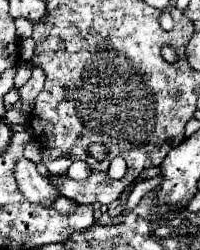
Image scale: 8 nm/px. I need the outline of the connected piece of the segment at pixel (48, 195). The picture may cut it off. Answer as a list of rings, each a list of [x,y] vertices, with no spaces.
[[[28,158],[18,160],[16,182],[24,192],[24,196],[38,206],[54,206],[56,198],[60,196],[56,188],[50,186],[48,180],[36,172],[36,164],[28,162]]]

